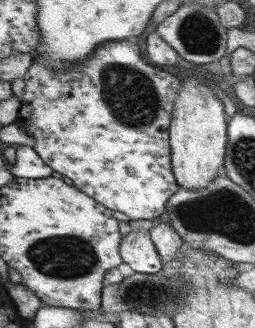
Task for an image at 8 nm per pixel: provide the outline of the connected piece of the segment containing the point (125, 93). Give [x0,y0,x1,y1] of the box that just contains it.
[18,41,180,220]

